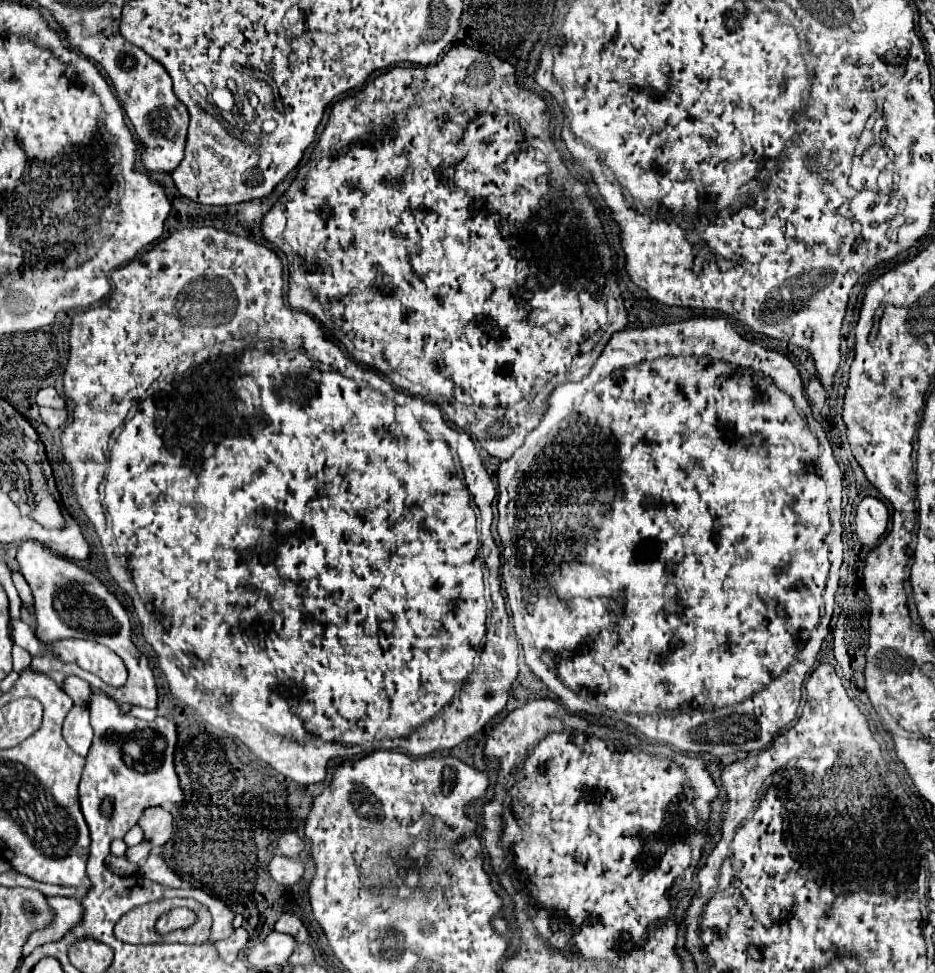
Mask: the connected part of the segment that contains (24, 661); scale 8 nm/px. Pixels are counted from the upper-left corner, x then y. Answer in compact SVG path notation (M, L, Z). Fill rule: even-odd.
M14 646L14 670L16 672L22 672L24 668L28 668L32 662L30 654L26 650L22 650L20 646Z

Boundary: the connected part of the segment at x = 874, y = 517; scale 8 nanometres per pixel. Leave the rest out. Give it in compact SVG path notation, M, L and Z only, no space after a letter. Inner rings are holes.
M866 496L858 504L856 510L856 534L860 542L868 548L876 546L876 542L884 536L888 526L888 508L880 498Z

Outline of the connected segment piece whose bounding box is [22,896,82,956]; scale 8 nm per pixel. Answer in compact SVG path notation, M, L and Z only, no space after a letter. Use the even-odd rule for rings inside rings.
M46 896L48 906L54 912L52 922L44 930L34 930L30 932L30 938L26 938L26 946L22 946L22 954L28 956L34 948L46 942L60 940L68 928L72 928L80 920L82 906L76 898L66 898L66 896Z

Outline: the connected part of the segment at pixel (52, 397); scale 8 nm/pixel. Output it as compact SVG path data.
M42 388L36 394L38 406L50 406L50 408L64 408L64 398L54 388Z

